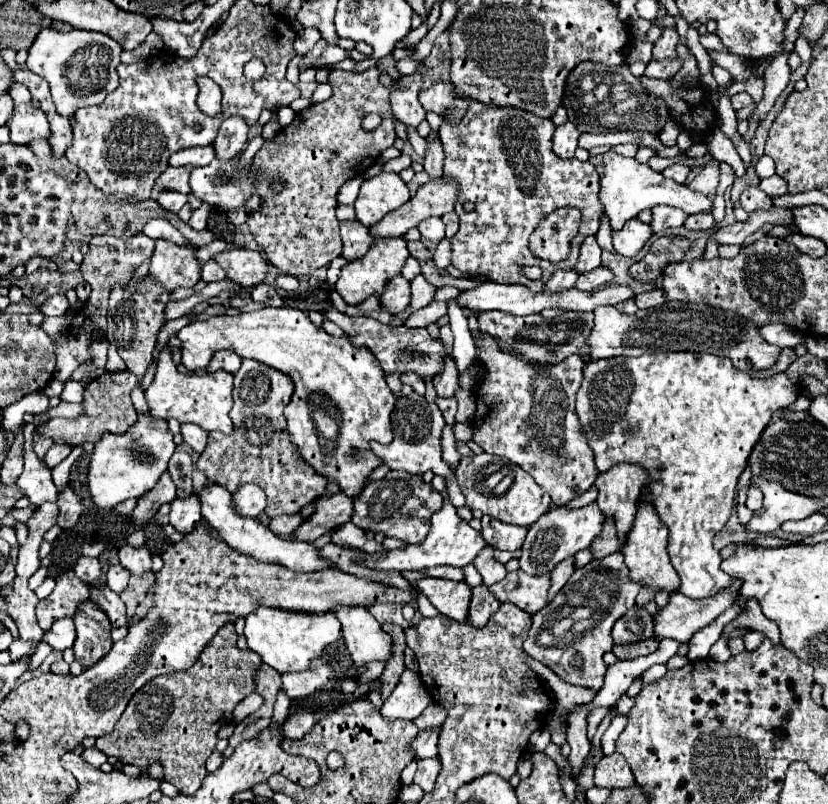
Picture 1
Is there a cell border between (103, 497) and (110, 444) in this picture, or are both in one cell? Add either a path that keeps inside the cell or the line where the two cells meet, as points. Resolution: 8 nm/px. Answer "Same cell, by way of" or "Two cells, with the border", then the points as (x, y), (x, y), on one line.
Same cell, by way of (110, 478), (103, 468)

